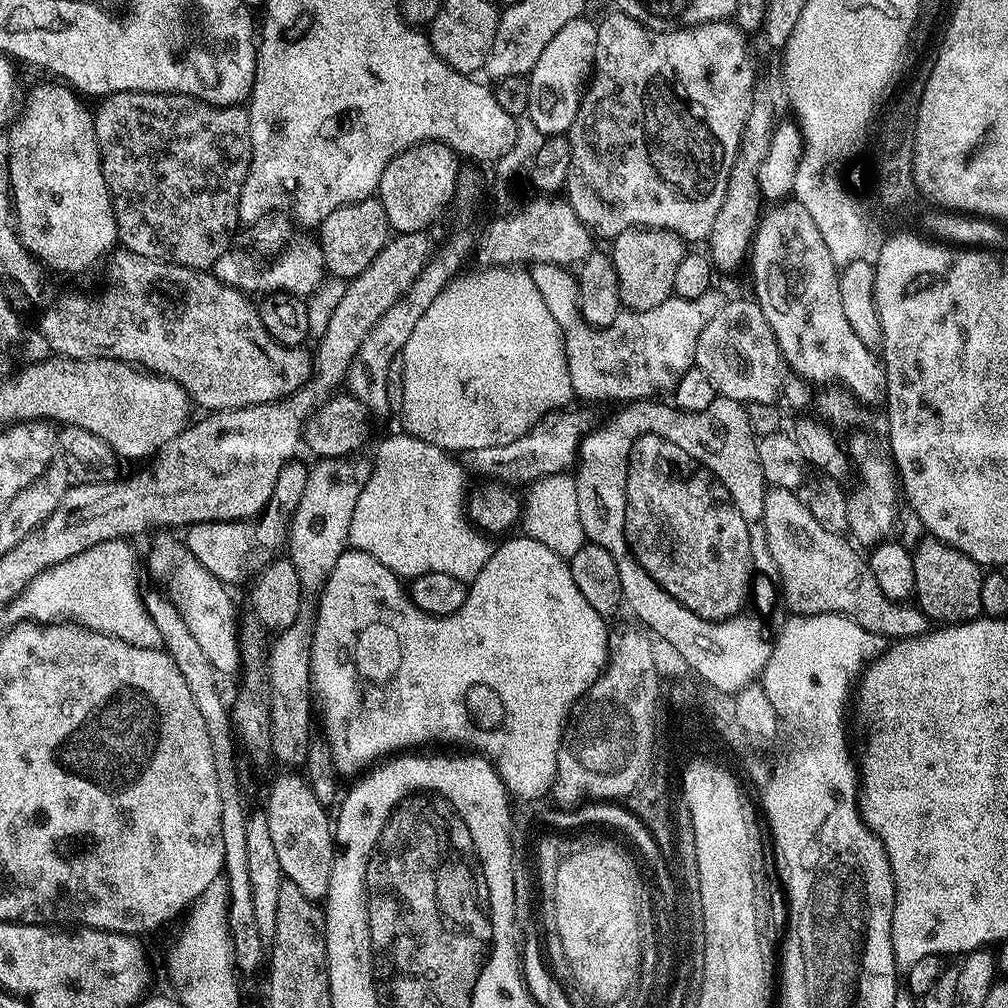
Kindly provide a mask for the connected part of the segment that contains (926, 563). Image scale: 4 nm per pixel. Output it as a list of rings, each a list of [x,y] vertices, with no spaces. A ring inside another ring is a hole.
[[[924,538],[912,552],[915,603],[929,621],[940,626],[967,624],[981,615],[982,582],[985,573],[965,554],[935,538]]]

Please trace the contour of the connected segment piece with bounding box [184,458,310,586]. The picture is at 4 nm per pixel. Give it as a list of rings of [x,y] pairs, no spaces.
[[[300,458],[292,460],[280,470],[271,498],[261,516],[254,522],[259,521],[255,524],[254,528],[248,526],[250,524],[241,521],[200,522],[187,527],[185,531],[187,534],[186,536],[184,535],[185,546],[197,558],[198,562],[213,575],[215,580],[219,580],[220,583],[226,586],[236,584],[242,581],[253,570],[258,560],[263,559],[262,561],[265,561],[267,559],[267,557],[265,558],[266,552],[272,556],[276,554],[274,552],[283,549],[283,546],[287,543],[292,514],[295,512],[302,495],[304,495],[310,474],[309,465],[305,465],[302,460]]]

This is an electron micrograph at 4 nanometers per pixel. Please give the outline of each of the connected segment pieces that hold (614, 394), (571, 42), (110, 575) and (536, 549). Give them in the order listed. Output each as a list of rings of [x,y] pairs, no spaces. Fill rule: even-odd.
[[[533,264],[530,275],[534,278],[534,286],[538,286],[538,294],[554,314],[554,322],[564,335],[564,349],[568,359],[570,370],[570,382],[573,393],[584,400],[620,400],[619,402],[631,402],[634,400],[647,400],[659,397],[659,392],[671,393],[676,383],[687,371],[691,370],[696,363],[696,347],[702,330],[724,307],[725,297],[720,297],[716,290],[707,292],[702,298],[687,300],[681,296],[672,295],[662,306],[656,306],[654,310],[634,312],[631,310],[621,311],[619,316],[609,328],[599,330],[591,328],[580,316],[580,295],[576,285],[577,277],[572,276],[567,267],[558,264]]]
[[[577,18],[566,22],[566,26],[562,26],[562,30],[558,30],[558,34],[554,34],[554,38],[550,38],[550,42],[546,45],[546,50],[542,50],[542,55],[538,57],[538,62],[534,62],[531,72],[526,77],[530,86],[530,102],[528,103],[526,120],[529,120],[541,132],[541,137],[547,138],[567,134],[571,130],[574,118],[578,114],[578,106],[582,102],[585,87],[592,74],[594,50],[598,42],[596,24],[593,21],[590,22],[584,19]]]
[[[123,539],[104,541],[69,560],[50,566],[3,606],[4,620],[11,620],[14,626],[25,622],[71,622],[120,640],[120,600],[124,600],[124,576],[134,580],[138,576],[136,564],[128,556],[131,546]]]
[[[519,534],[519,535],[520,535],[520,536],[516,536],[516,535],[513,535],[513,536],[512,536],[512,537],[511,537],[511,538],[508,538],[508,539],[512,539],[512,538],[513,538],[513,540],[508,540],[508,541],[506,541],[506,542],[505,542],[505,544],[502,544],[502,545],[500,545],[500,546],[499,546],[499,547],[498,547],[498,548],[496,548],[496,547],[493,547],[493,548],[492,548],[492,549],[491,549],[491,552],[490,552],[490,555],[489,555],[489,557],[488,557],[488,561],[487,561],[487,562],[486,562],[486,566],[482,566],[482,570],[481,570],[481,571],[480,571],[480,573],[478,573],[478,575],[477,575],[477,576],[476,576],[476,579],[475,579],[475,580],[473,580],[473,581],[471,581],[471,584],[470,584],[470,587],[469,587],[469,588],[468,588],[468,596],[467,596],[467,597],[466,597],[466,598],[465,598],[465,600],[462,600],[462,601],[461,601],[461,603],[460,603],[460,608],[459,608],[459,610],[457,610],[457,612],[456,612],[456,613],[452,613],[452,614],[450,614],[450,615],[449,615],[449,616],[441,616],[441,617],[438,617],[438,616],[432,616],[432,615],[428,615],[428,614],[427,614],[427,613],[425,613],[425,612],[424,612],[424,611],[422,611],[422,610],[421,610],[421,609],[420,609],[420,608],[416,608],[416,607],[415,607],[415,605],[414,605],[414,604],[413,604],[413,603],[412,603],[412,601],[411,601],[411,600],[410,600],[410,599],[409,599],[409,593],[408,593],[408,592],[407,592],[407,591],[406,591],[406,588],[405,588],[405,585],[404,585],[404,584],[403,584],[403,583],[402,583],[402,580],[401,580],[401,577],[399,577],[399,576],[397,576],[397,575],[396,575],[396,573],[395,573],[395,572],[392,572],[392,571],[391,571],[391,570],[389,570],[389,568],[387,568],[387,567],[386,567],[386,566],[382,566],[382,562],[378,562],[378,558],[374,558],[374,557],[373,557],[373,556],[371,556],[371,555],[370,555],[370,554],[366,554],[366,553],[365,553],[365,552],[358,552],[358,551],[355,551],[355,550],[346,550],[346,551],[345,551],[345,552],[343,552],[343,553],[342,553],[342,554],[341,554],[341,557],[340,557],[340,558],[338,558],[338,562],[337,562],[337,565],[336,565],[336,566],[334,566],[334,568],[333,568],[333,572],[332,572],[332,573],[331,573],[331,574],[330,574],[330,575],[329,575],[329,578],[328,578],[328,580],[327,580],[327,581],[325,581],[325,582],[324,582],[324,586],[323,586],[323,591],[322,591],[322,592],[320,592],[320,594],[319,594],[319,596],[318,596],[318,601],[320,601],[320,609],[319,609],[319,608],[318,608],[318,607],[317,607],[317,608],[316,608],[316,609],[315,609],[315,612],[314,612],[314,631],[313,631],[313,633],[312,633],[312,670],[313,670],[313,673],[316,673],[316,674],[318,674],[318,704],[319,704],[319,707],[320,707],[320,704],[321,704],[321,706],[322,706],[322,707],[324,707],[324,708],[329,708],[329,712],[326,712],[326,713],[324,713],[324,714],[323,714],[323,716],[322,716],[322,720],[323,720],[323,722],[324,722],[324,732],[322,732],[322,738],[323,738],[323,740],[324,740],[324,741],[326,741],[326,743],[327,743],[327,744],[328,744],[328,745],[329,745],[329,746],[330,746],[330,750],[331,750],[331,751],[332,751],[332,758],[333,758],[333,760],[334,760],[334,762],[335,762],[335,763],[336,763],[336,771],[337,771],[337,773],[339,773],[339,775],[340,775],[340,776],[341,776],[341,777],[344,777],[344,776],[352,776],[352,777],[351,777],[351,778],[356,778],[356,777],[359,777],[359,776],[360,776],[360,775],[361,775],[361,773],[363,773],[363,772],[364,772],[364,771],[365,771],[365,770],[367,770],[367,769],[369,769],[369,768],[371,768],[371,767],[373,767],[373,765],[375,765],[375,764],[376,764],[376,763],[377,763],[377,762],[380,762],[380,761],[383,761],[383,760],[384,760],[384,759],[385,759],[385,758],[388,758],[388,757],[391,757],[391,756],[392,756],[392,755],[393,755],[393,754],[396,754],[396,753],[399,753],[399,752],[400,752],[400,751],[401,751],[401,750],[420,750],[420,749],[423,749],[423,748],[420,748],[420,747],[422,747],[422,746],[423,746],[423,744],[432,744],[432,743],[434,743],[434,742],[435,742],[435,740],[449,740],[449,742],[450,742],[450,743],[452,743],[452,744],[468,744],[468,743],[470,743],[470,742],[471,742],[471,740],[472,740],[472,744],[473,744],[473,746],[474,746],[474,747],[476,747],[476,748],[477,748],[477,750],[476,750],[476,749],[475,749],[475,751],[476,751],[476,752],[477,752],[477,753],[480,753],[480,754],[483,754],[483,755],[484,755],[484,756],[485,756],[485,757],[487,757],[487,759],[488,759],[488,760],[489,760],[489,761],[490,761],[490,763],[491,763],[491,764],[500,764],[500,772],[504,772],[504,780],[508,780],[508,784],[512,784],[512,788],[516,788],[516,792],[521,792],[521,793],[522,793],[522,794],[523,794],[523,796],[537,796],[537,794],[543,794],[543,792],[544,792],[544,788],[548,788],[548,780],[552,780],[552,760],[556,760],[556,756],[552,756],[552,752],[556,752],[556,748],[557,748],[557,746],[558,746],[558,738],[559,738],[559,737],[560,737],[560,720],[563,720],[563,721],[564,721],[564,722],[565,722],[565,723],[568,723],[568,718],[569,718],[569,715],[570,715],[570,713],[571,713],[571,711],[572,711],[572,707],[574,707],[574,705],[575,705],[575,704],[576,704],[576,701],[577,701],[577,700],[579,700],[579,699],[580,699],[580,698],[581,698],[581,697],[584,697],[584,695],[586,695],[586,693],[587,693],[587,692],[588,692],[588,687],[589,687],[589,686],[590,686],[590,685],[591,685],[591,684],[592,684],[592,683],[593,683],[593,682],[595,682],[595,681],[596,681],[596,679],[598,679],[598,677],[600,677],[600,674],[601,674],[601,672],[603,672],[603,671],[604,671],[604,669],[605,669],[605,668],[607,668],[607,666],[608,666],[608,654],[609,654],[609,651],[610,651],[610,631],[609,631],[609,632],[608,632],[608,628],[607,628],[607,626],[606,626],[606,625],[604,625],[604,624],[607,624],[607,623],[606,623],[606,620],[605,620],[605,617],[602,617],[602,616],[600,616],[600,615],[599,615],[599,614],[598,614],[598,610],[594,610],[594,606],[590,606],[590,602],[586,602],[586,598],[582,598],[582,594],[581,594],[581,593],[580,593],[580,592],[579,592],[579,590],[578,590],[578,586],[574,586],[574,578],[573,578],[573,577],[572,577],[572,575],[571,575],[571,574],[570,574],[570,570],[569,570],[569,569],[568,569],[568,566],[567,566],[567,563],[566,563],[566,562],[565,562],[565,560],[563,560],[563,559],[562,559],[562,557],[560,557],[560,556],[559,556],[559,555],[558,555],[558,554],[554,554],[554,550],[549,550],[549,549],[547,549],[547,547],[546,547],[546,546],[542,546],[542,542],[538,542],[538,541],[537,541],[537,540],[535,540],[535,539],[534,539],[534,538],[530,538],[530,537],[529,537],[529,536],[528,536],[528,535],[526,535],[526,534]],[[471,688],[472,688],[472,712],[471,712],[471,710],[470,710],[470,709],[468,709],[468,691],[470,691],[470,690],[471,690]]]

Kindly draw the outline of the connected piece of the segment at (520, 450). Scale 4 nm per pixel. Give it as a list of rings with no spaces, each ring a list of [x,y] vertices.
[[[557,410],[548,413],[525,436],[509,444],[494,448],[476,448],[467,457],[467,467],[484,476],[480,478],[509,486],[526,486],[531,482],[544,480],[547,476],[558,476],[575,469],[582,451],[582,441],[588,436],[590,426],[586,413],[572,411]]]

